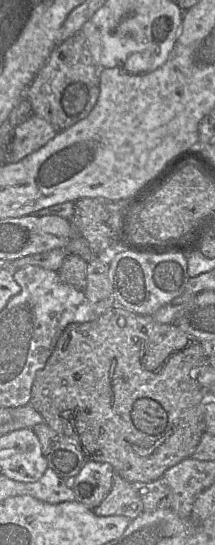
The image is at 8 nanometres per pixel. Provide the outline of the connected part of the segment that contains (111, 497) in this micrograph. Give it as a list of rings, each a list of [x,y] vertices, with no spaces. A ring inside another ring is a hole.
[[[115,473],[110,492],[93,511],[97,516],[125,516],[133,520],[144,508],[132,484]]]

